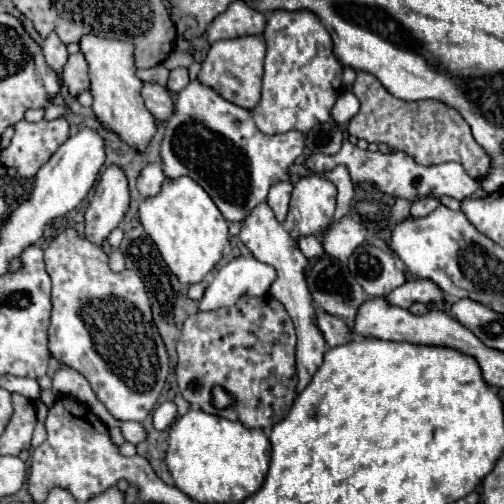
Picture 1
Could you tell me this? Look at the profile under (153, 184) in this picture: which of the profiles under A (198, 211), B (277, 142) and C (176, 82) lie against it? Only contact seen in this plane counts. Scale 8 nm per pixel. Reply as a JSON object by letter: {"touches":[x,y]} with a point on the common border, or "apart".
{"A":{"touches":[156,192]},"B":{"touches":[162,169]},"C":"apart"}

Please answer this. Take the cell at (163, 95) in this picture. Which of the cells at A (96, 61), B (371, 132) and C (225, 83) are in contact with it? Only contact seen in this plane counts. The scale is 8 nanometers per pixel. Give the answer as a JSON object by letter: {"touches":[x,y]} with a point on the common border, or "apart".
{"A":{"touches":[145,105]},"B":"apart","C":"apart"}

